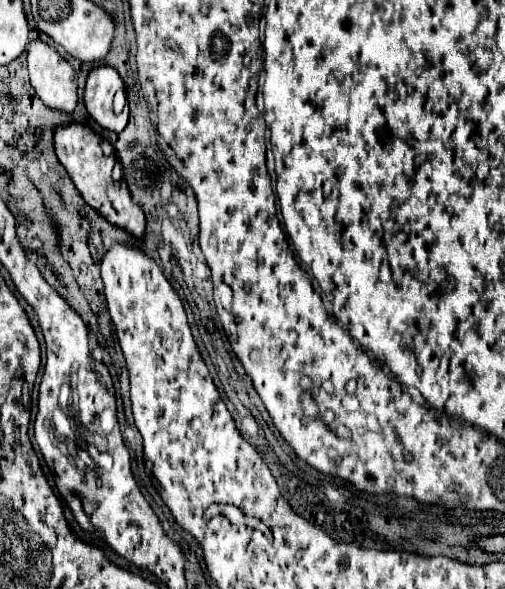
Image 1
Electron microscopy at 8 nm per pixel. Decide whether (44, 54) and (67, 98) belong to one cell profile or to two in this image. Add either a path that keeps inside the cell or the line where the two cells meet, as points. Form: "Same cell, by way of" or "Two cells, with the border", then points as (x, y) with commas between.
Same cell, by way of (48, 77)

